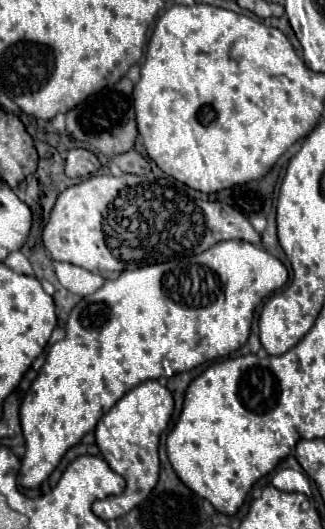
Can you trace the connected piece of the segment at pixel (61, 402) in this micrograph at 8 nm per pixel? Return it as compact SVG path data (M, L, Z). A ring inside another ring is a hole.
M245 240L217 242L203 254L125 270L117 280L107 280L93 296L85 296L67 320L67 338L53 344L39 376L31 384L21 402L21 426L25 434L25 456L17 473L17 482L25 488L40 486L57 468L63 454L75 446L87 432L91 432L99 418L123 398L131 388L145 380L170 378L193 370L203 362L211 362L239 350L251 332L253 312L261 300L287 282L287 268L281 260L263 248ZM227 284L233 284L233 326L229 326L227 312Z

